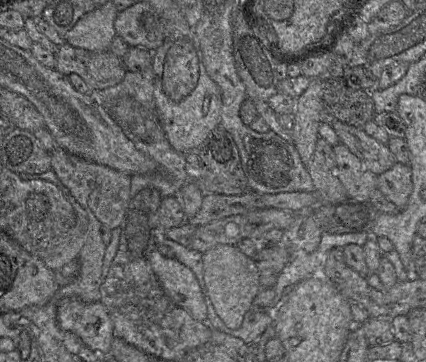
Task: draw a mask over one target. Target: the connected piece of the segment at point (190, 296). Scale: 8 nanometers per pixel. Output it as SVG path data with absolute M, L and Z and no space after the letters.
M157 249L150 254L152 270L167 297L193 319L207 322L207 306L193 271L176 258L167 258Z

